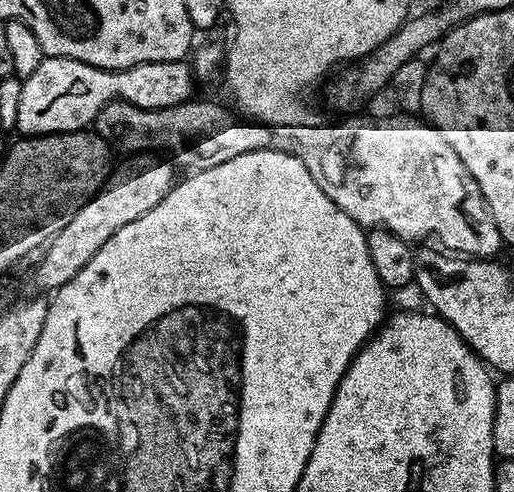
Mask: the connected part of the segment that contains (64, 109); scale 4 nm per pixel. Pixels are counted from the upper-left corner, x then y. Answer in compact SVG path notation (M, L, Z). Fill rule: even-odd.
M45 57L38 69L20 83L22 96L18 96L18 120L16 130L24 136L43 136L46 134L74 134L84 132L95 123L98 112L111 102L129 102L138 108L161 110L177 106L193 97L194 79L192 67L187 61L182 62L151 62L138 64L125 70L103 70L97 66L86 64L73 58Z

